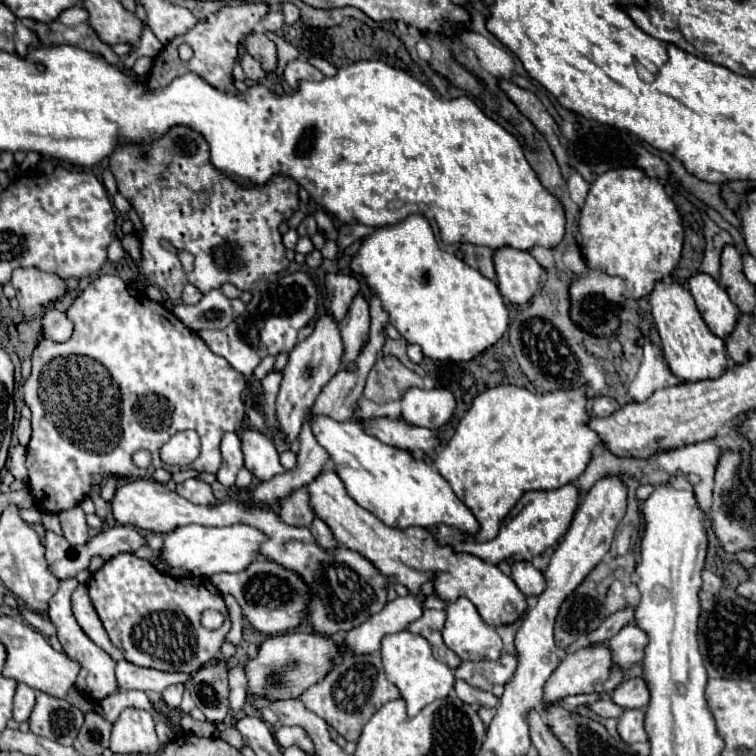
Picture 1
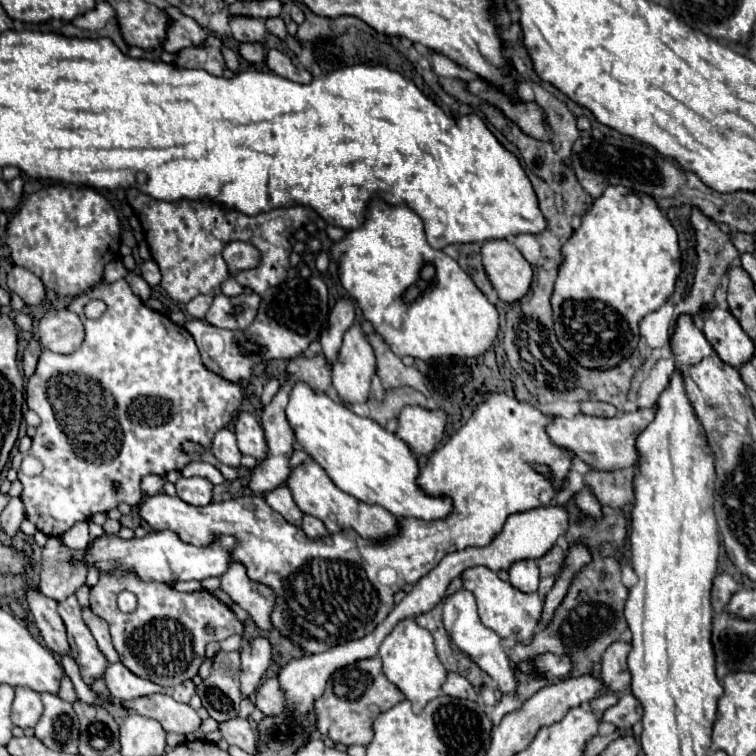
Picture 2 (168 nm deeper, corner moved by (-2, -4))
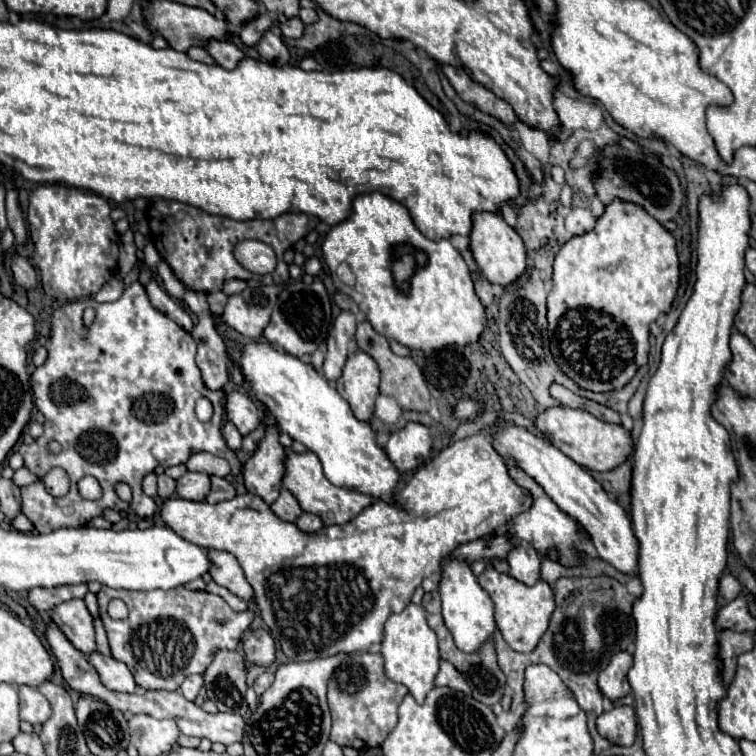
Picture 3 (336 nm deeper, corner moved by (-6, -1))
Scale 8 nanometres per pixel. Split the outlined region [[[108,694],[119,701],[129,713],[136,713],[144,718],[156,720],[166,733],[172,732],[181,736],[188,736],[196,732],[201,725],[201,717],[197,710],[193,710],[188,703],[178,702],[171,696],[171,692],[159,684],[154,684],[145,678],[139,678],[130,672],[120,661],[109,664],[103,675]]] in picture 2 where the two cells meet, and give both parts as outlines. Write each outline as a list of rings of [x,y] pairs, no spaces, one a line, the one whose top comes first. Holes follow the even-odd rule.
[[[120,661],[109,664],[104,672],[103,680],[108,694],[119,702],[169,691],[159,684],[150,682],[150,680],[139,678],[136,674],[130,672],[124,664],[121,664]]]
[[[171,692],[154,693],[134,700],[120,702],[129,713],[156,720],[166,733],[188,736],[201,725],[201,717],[188,703],[178,702]]]

